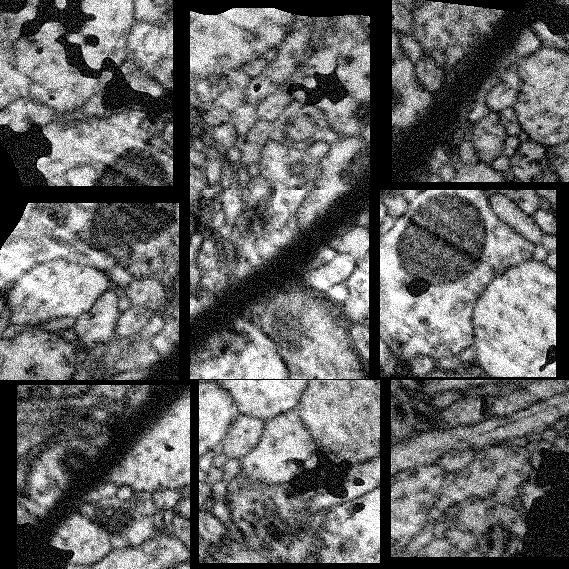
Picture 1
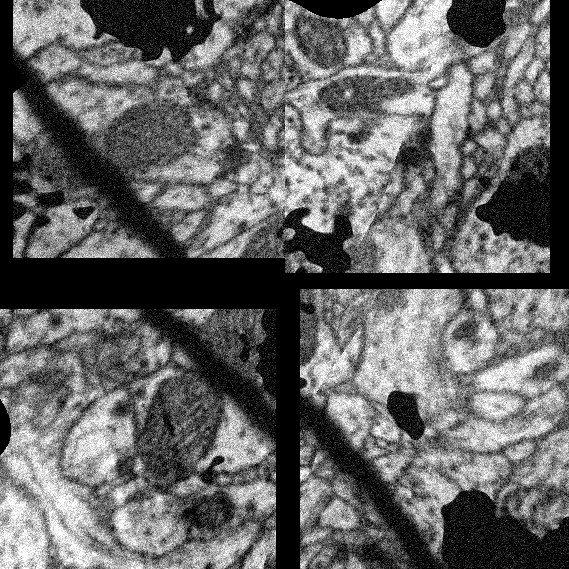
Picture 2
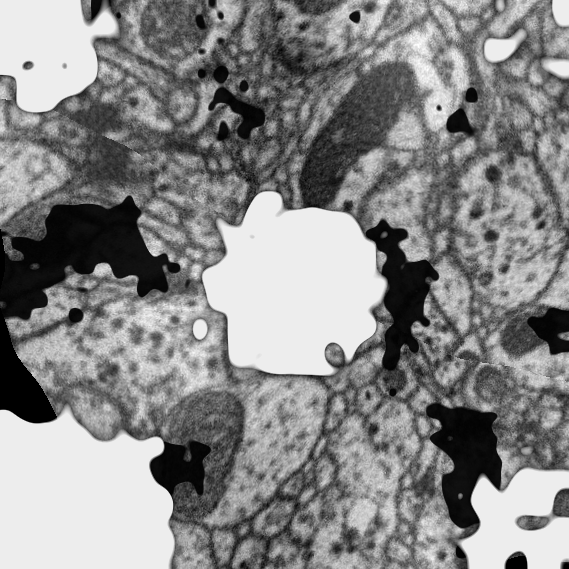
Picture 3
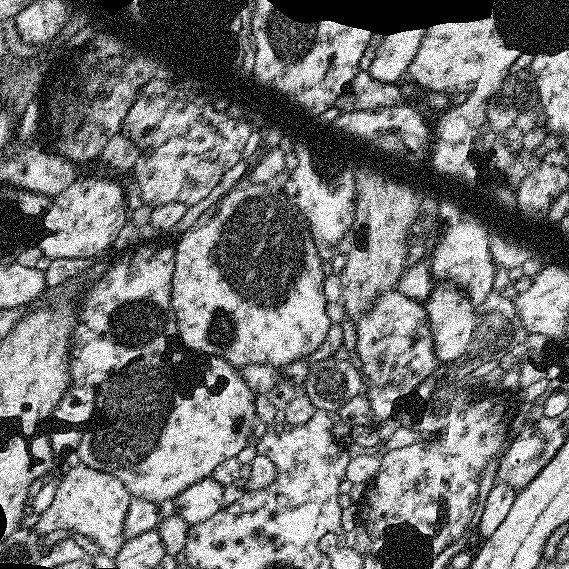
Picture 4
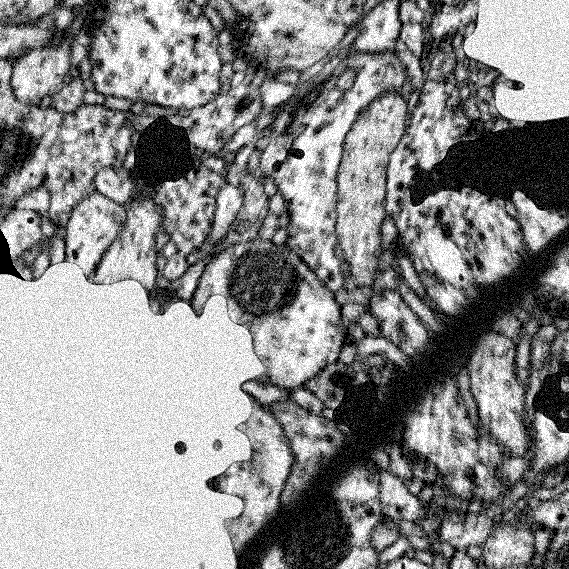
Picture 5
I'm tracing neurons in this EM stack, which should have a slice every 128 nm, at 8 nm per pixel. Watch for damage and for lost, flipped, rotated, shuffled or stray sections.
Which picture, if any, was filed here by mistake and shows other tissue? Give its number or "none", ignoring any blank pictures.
none

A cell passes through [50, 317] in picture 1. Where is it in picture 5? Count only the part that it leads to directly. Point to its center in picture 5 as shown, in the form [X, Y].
[94, 226]

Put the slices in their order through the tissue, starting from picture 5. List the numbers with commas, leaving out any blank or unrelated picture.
5, 4, 3, 2, 1

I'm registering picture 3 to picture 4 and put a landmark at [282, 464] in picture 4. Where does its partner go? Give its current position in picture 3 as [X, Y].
[346, 465]

